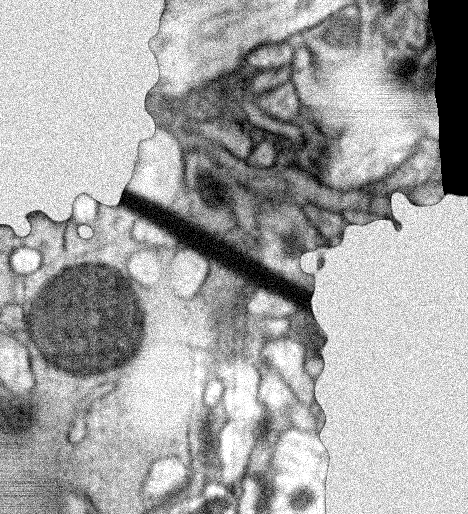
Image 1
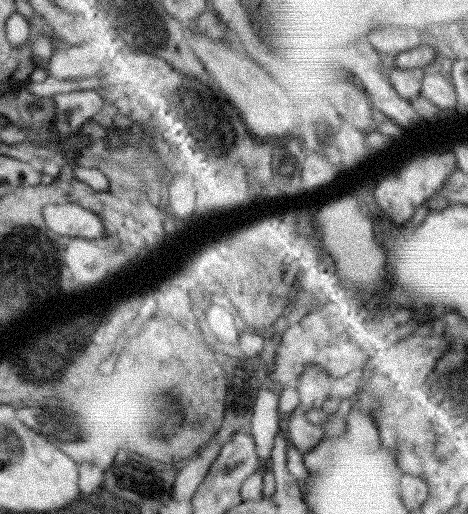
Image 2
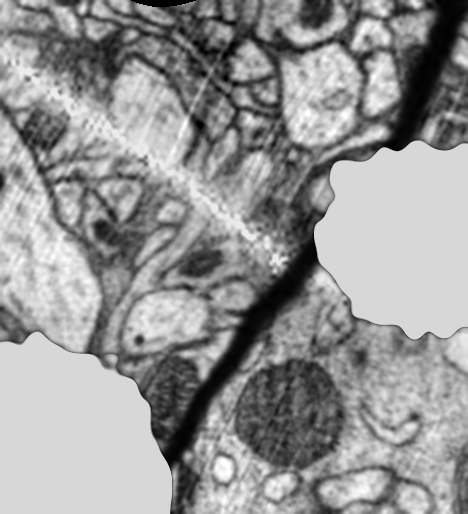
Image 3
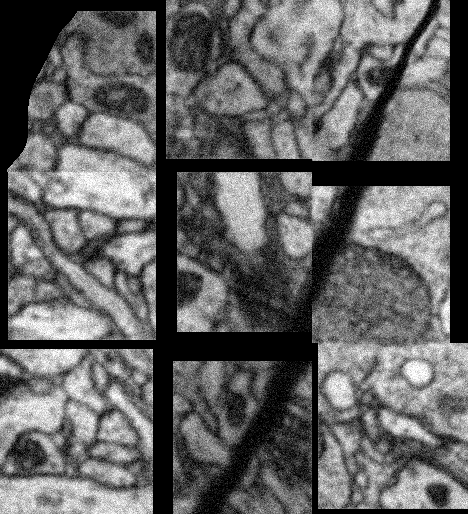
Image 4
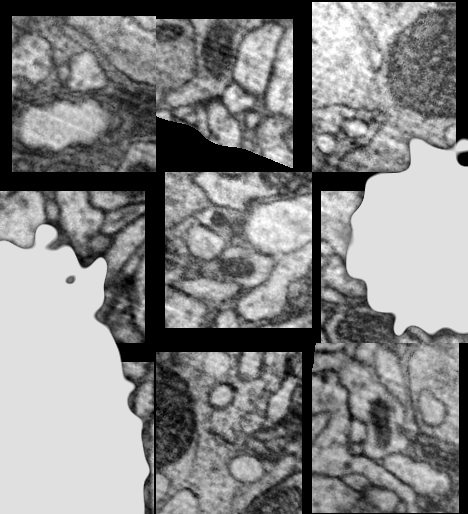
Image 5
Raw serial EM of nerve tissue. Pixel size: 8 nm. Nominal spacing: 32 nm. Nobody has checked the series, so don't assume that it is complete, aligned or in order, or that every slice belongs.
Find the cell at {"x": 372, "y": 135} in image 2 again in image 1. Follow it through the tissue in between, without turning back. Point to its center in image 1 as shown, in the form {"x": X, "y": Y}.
{"x": 265, "y": 154}

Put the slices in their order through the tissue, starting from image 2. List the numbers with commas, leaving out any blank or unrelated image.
2, 5, 4, 1, 3

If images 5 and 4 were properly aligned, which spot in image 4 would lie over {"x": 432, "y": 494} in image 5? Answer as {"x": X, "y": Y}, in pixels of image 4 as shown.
{"x": 326, "y": 130}

